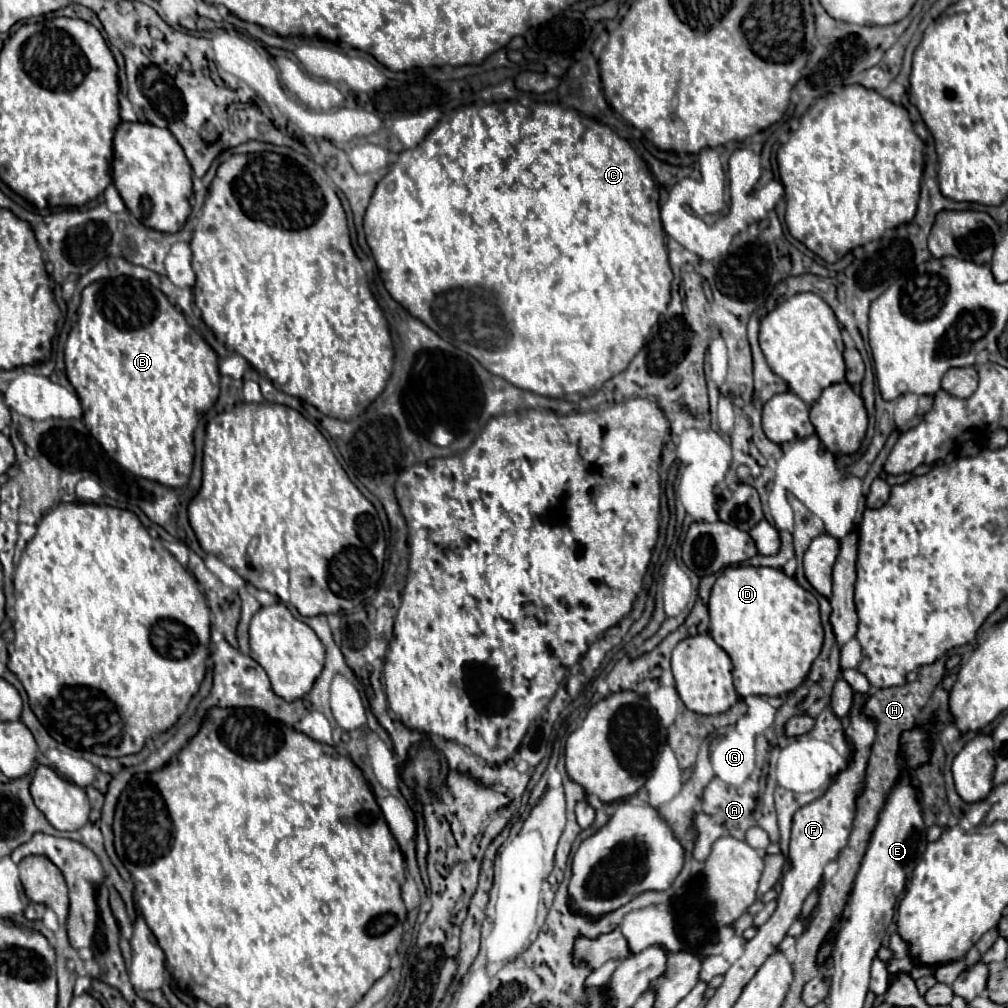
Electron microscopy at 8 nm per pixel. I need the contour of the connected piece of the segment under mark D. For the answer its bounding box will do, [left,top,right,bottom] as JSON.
[709,565,823,698]

